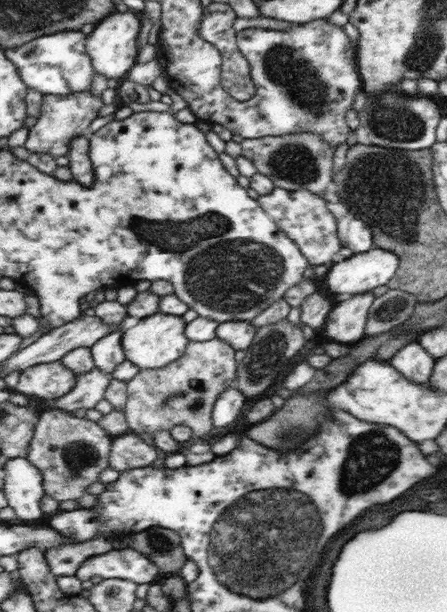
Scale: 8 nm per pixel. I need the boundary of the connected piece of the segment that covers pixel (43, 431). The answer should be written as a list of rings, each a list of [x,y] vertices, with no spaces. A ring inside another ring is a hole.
[[[52,409],[40,415],[26,458],[43,471],[46,493],[53,499],[60,502],[84,497],[88,485],[98,483],[100,473],[111,467],[115,437],[98,422],[74,417],[69,411]]]

